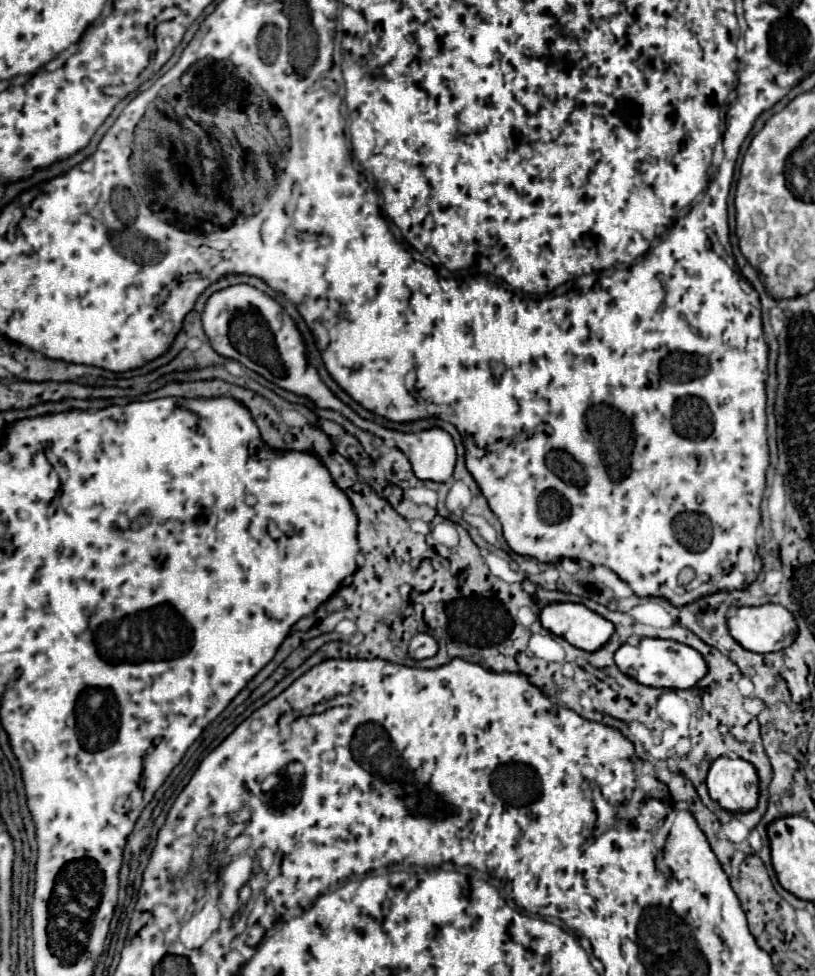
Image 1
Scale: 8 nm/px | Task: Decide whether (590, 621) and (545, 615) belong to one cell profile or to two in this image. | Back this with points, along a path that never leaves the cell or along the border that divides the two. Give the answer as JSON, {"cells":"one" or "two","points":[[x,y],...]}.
{"cells":"one","points":[[567,621]]}

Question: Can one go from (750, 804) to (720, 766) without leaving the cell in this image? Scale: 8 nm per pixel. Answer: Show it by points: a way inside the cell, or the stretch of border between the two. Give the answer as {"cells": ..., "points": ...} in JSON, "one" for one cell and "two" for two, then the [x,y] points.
{"cells":"one","points":[[741,803]]}

